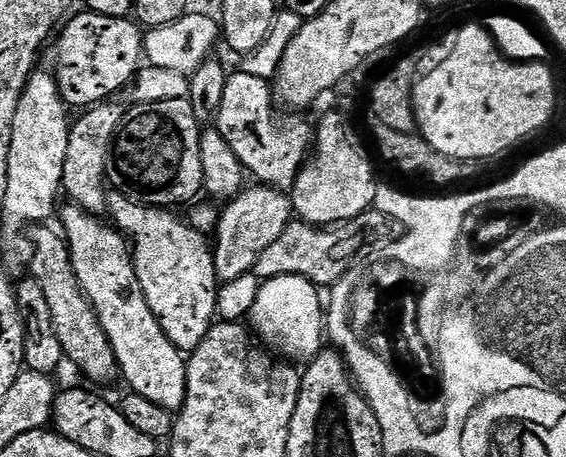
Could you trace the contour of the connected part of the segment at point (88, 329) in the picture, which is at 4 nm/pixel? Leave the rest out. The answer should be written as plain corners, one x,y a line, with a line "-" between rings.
42,223
30,228
27,238
33,244
33,254
29,257
29,269
32,280
39,283
39,291
47,298
47,307
51,310
51,323
55,327
55,335
59,335
59,343
63,347
65,357
73,365
81,368
85,377
93,381
118,380
119,370
115,351
111,351
111,343
103,331
93,310
93,304
85,298
79,279
75,275
75,267
71,263
69,242
60,232
48,229
48,224

